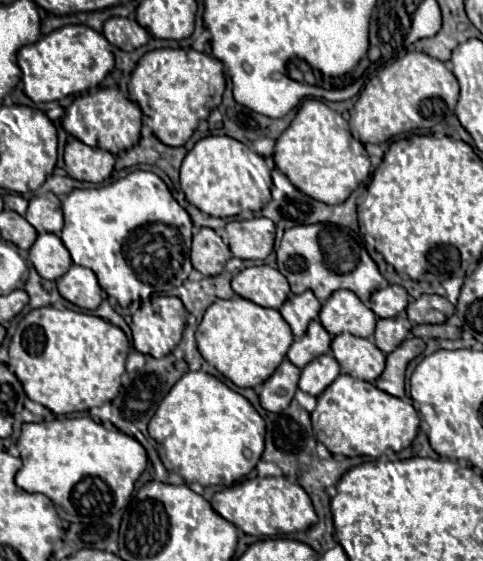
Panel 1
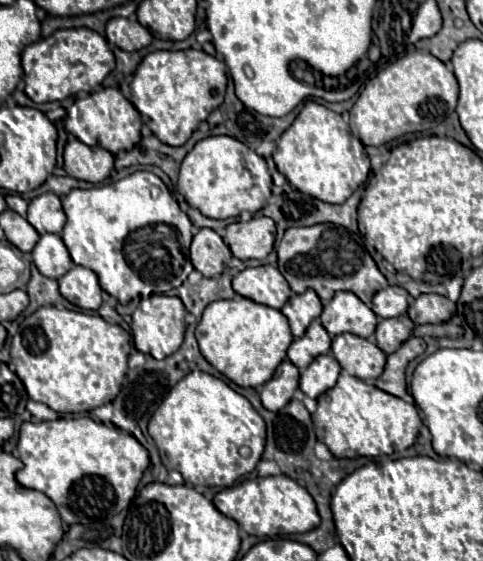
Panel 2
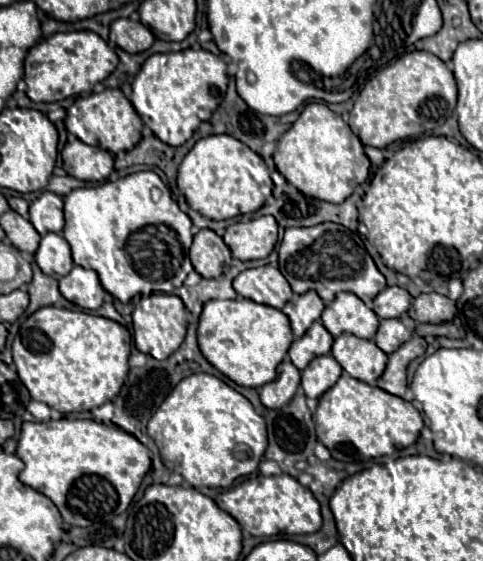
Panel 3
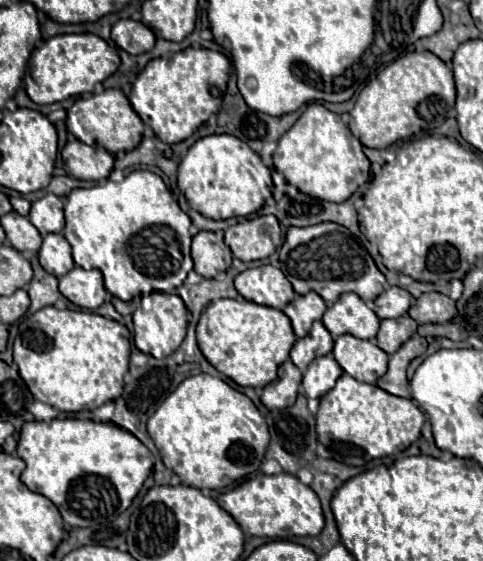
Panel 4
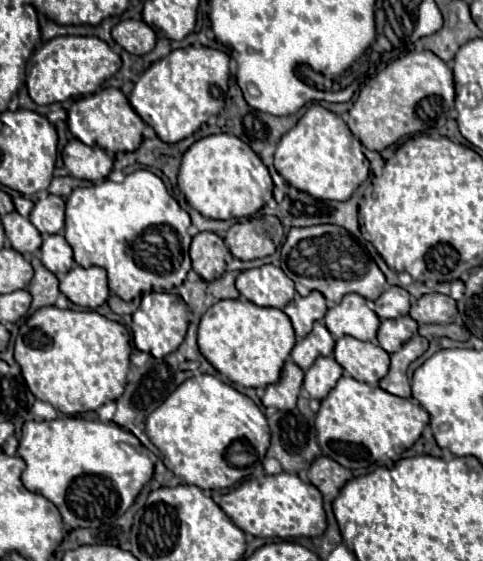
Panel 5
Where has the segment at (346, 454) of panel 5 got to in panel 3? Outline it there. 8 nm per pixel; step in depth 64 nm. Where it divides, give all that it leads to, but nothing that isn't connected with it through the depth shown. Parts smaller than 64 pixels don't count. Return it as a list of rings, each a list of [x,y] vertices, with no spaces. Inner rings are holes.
[[[342,372],[340,380],[320,396],[314,422],[318,440],[342,462],[362,462],[408,448],[418,440],[424,426],[412,402],[392,396],[378,386],[360,382],[346,372]]]

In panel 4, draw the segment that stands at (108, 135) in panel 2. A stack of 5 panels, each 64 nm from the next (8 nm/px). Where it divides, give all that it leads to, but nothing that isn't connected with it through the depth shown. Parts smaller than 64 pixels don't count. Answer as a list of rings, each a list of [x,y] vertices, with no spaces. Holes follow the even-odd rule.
[[[108,88],[102,94],[90,94],[90,96],[78,98],[68,110],[66,126],[84,144],[90,144],[90,146],[98,144],[112,154],[120,150],[134,150],[140,144],[142,132],[144,132],[144,124],[140,116],[134,112],[124,92],[118,88]]]

